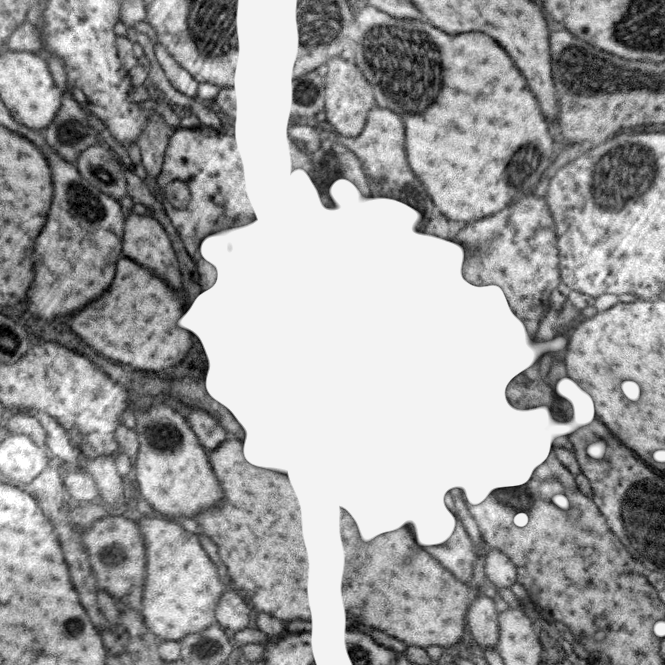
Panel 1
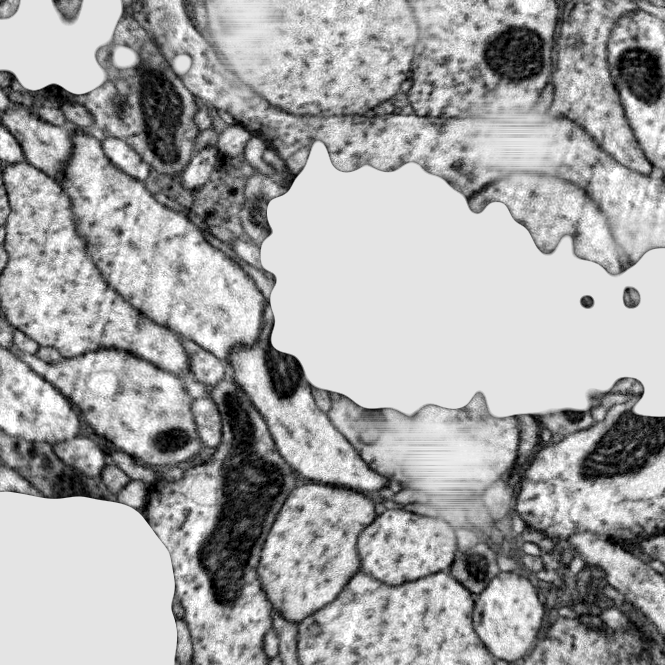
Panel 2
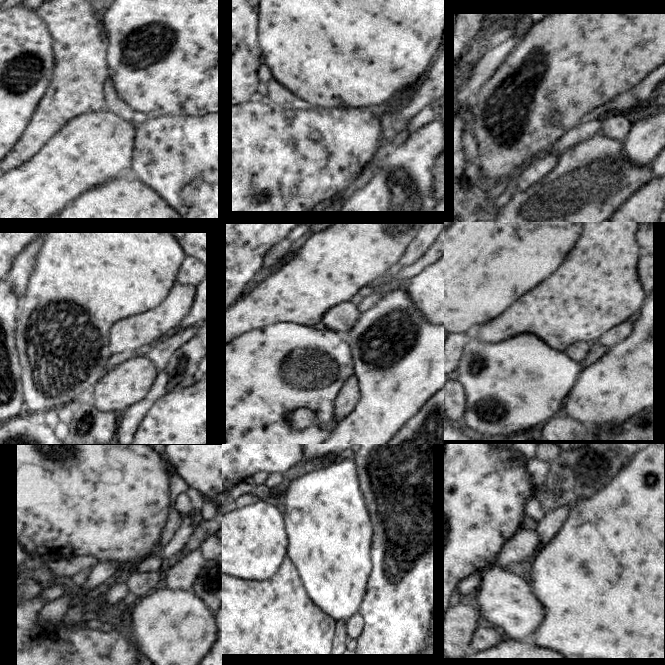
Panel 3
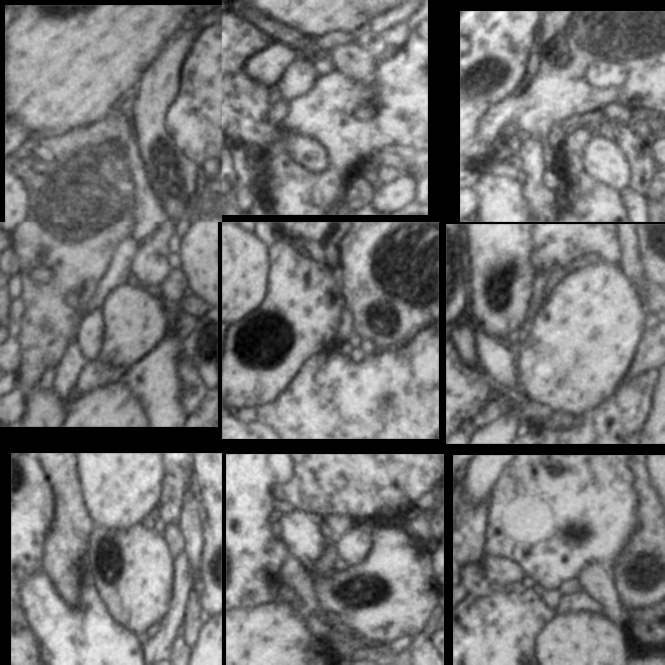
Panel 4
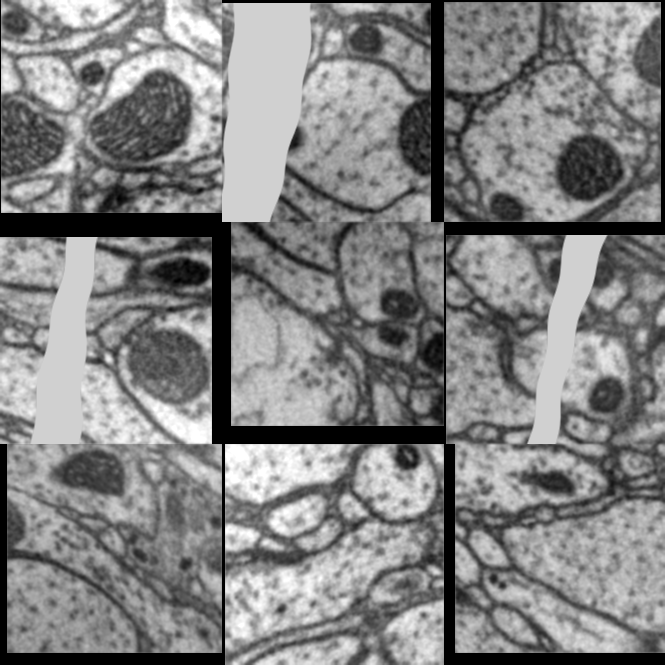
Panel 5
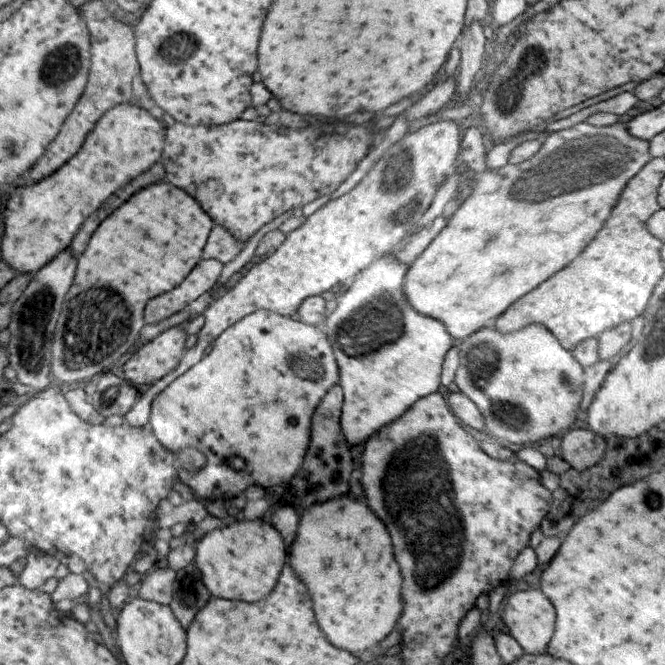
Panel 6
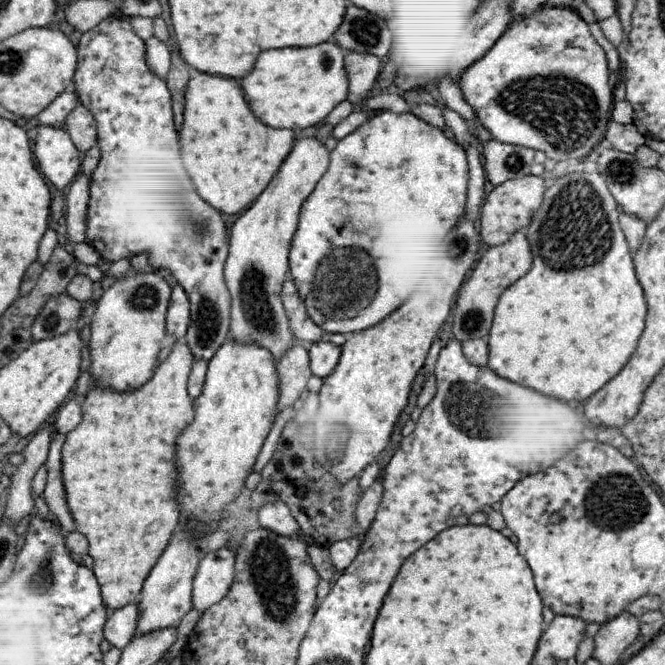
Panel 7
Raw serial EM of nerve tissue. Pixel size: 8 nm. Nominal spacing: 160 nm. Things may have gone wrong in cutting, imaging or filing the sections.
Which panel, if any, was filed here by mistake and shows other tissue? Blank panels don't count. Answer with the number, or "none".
4

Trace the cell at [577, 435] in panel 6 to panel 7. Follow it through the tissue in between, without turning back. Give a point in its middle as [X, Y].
[56, 316]

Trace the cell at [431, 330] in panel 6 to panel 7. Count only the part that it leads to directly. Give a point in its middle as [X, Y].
[257, 267]

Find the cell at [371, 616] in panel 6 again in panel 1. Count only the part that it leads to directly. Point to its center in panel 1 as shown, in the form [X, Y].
[140, 319]

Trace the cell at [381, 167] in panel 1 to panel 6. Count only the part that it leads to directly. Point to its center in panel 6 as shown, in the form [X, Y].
[202, 277]

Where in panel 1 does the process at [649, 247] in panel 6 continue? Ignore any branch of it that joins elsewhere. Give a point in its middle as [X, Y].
[300, 553]

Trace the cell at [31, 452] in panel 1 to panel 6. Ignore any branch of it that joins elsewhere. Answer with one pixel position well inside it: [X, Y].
[529, 617]

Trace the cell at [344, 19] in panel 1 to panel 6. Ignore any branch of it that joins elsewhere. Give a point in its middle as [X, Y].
[65, 486]

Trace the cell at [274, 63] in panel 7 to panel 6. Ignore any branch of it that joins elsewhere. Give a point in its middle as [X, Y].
[245, 562]

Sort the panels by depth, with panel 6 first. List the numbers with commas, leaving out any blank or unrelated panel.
6, 3, 2, 7, 5, 1

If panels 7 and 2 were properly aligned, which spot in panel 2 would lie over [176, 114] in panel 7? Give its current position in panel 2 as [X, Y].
[267, 591]

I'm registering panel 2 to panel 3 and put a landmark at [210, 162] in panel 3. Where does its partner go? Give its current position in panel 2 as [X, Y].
[429, 159]

